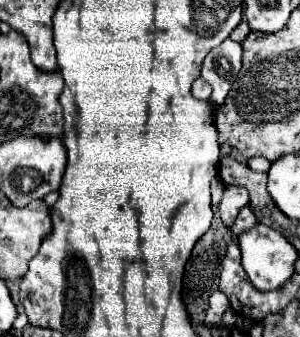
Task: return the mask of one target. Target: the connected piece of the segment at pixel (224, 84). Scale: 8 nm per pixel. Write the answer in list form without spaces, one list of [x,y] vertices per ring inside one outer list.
[[[226,38],[218,48],[208,52],[202,68],[202,78],[212,86],[208,102],[214,108],[224,104],[232,88],[232,82],[240,72],[240,66],[242,66],[242,46],[230,38]]]

